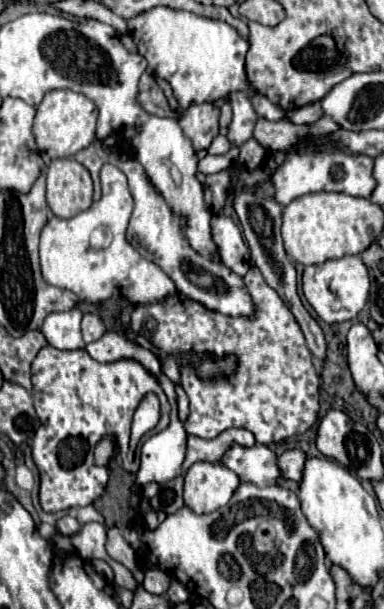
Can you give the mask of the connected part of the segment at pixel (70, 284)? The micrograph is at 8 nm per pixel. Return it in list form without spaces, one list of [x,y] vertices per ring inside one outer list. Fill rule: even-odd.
[[[105,164],[101,170],[101,188],[103,196],[99,202],[93,202],[91,208],[67,220],[53,216],[43,228],[39,254],[45,282],[75,292],[83,302],[101,302],[111,296],[123,296],[131,304],[153,304],[165,300],[175,292],[173,280],[157,264],[139,256],[125,238],[133,210],[127,178],[113,164]],[[97,228],[107,228],[107,240],[99,248],[91,244],[91,236]]]

